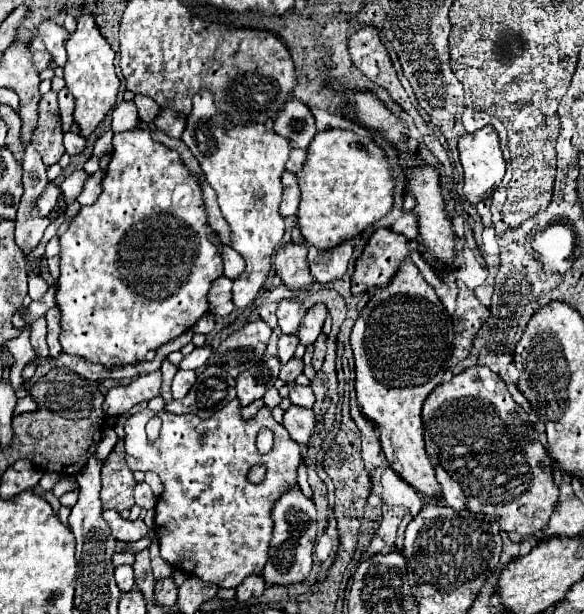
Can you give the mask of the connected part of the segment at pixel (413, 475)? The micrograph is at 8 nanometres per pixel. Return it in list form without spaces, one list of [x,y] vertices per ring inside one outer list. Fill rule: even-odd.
[[[405,260],[405,262],[399,266],[399,270],[397,270],[395,276],[391,278],[389,286],[375,288],[375,290],[373,290],[369,302],[367,302],[365,308],[361,310],[361,314],[359,314],[359,318],[357,318],[357,322],[355,322],[355,326],[353,326],[353,332],[351,332],[351,348],[353,348],[353,356],[355,356],[355,374],[357,374],[357,376],[355,376],[355,392],[357,392],[359,408],[361,408],[361,412],[363,412],[363,414],[375,424],[375,428],[381,432],[381,446],[383,446],[383,452],[385,452],[385,456],[387,456],[391,468],[399,474],[401,480],[405,480],[405,482],[407,482],[407,484],[409,484],[409,486],[411,486],[411,488],[413,488],[423,500],[427,500],[427,502],[431,502],[431,500],[437,502],[437,500],[439,500],[439,496],[441,496],[441,486],[439,486],[439,482],[435,480],[435,468],[433,468],[433,464],[431,464],[431,460],[429,460],[429,456],[427,456],[427,452],[425,452],[425,442],[423,442],[423,422],[421,422],[421,406],[423,406],[425,398],[431,394],[431,390],[433,390],[437,384],[443,382],[443,374],[445,374],[445,370],[449,368],[449,360],[451,360],[451,352],[453,352],[453,338],[455,338],[455,332],[453,332],[451,316],[447,314],[447,310],[445,310],[445,306],[439,302],[435,290],[427,284],[427,280],[421,276],[419,268],[417,268],[411,260]],[[409,338],[419,338],[419,340],[413,344],[411,352],[403,354],[405,350],[395,350],[395,348],[401,346],[401,342],[405,342],[405,340],[409,340]]]

